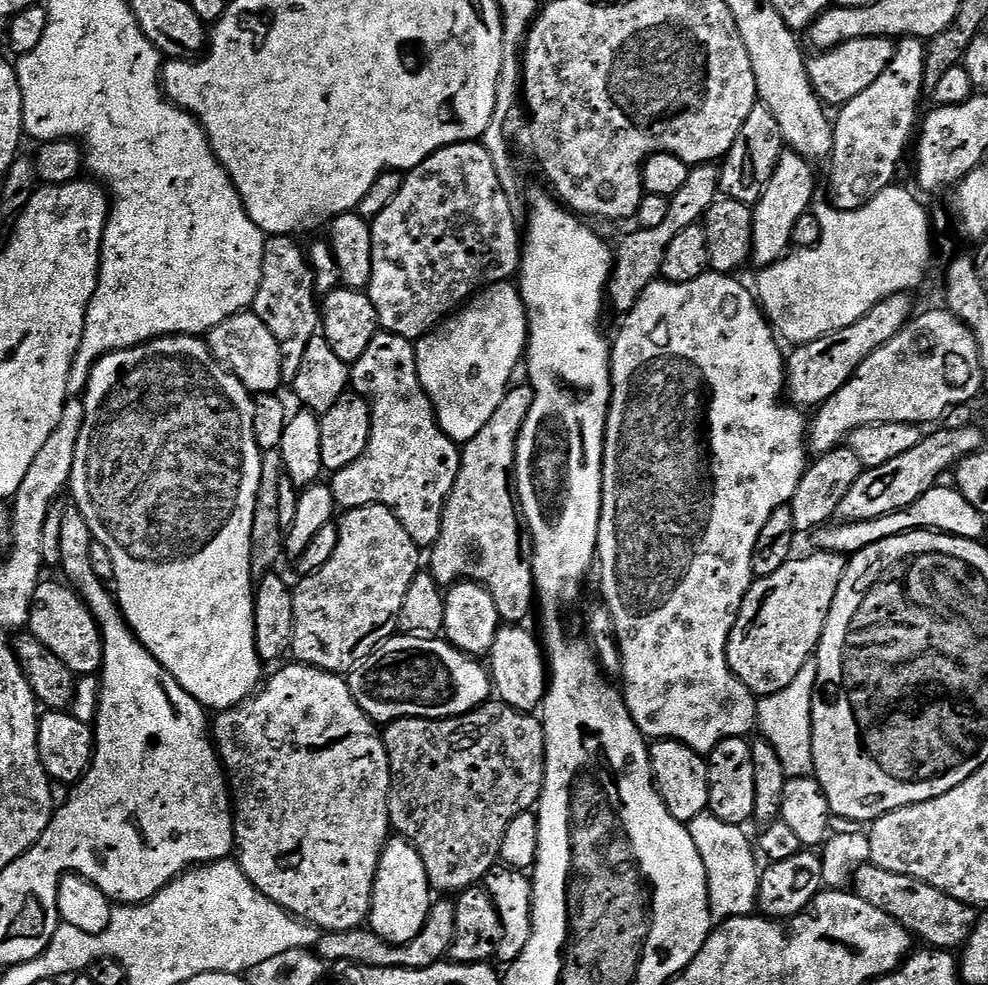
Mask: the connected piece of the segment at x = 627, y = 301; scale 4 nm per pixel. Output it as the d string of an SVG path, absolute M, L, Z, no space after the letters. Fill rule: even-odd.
M715 163L695 165L689 171L682 190L670 198L670 214L666 214L659 226L653 228L641 228L632 230L629 236L620 240L620 245L614 248L614 263L612 265L612 276L608 279L608 290L606 300L620 311L626 314L642 298L642 290L650 286L660 275L662 258L666 258L666 248L670 246L671 240L686 226L700 224L704 219L706 210L718 199L718 185L720 182L720 170Z

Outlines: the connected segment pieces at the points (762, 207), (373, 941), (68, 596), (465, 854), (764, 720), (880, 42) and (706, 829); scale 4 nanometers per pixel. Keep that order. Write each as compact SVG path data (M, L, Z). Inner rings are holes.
M785 150L781 154L774 178L770 178L752 214L750 260L753 265L756 263L757 269L769 268L774 262L783 260L793 247L794 222L798 222L798 218L802 218L802 214L814 204L812 195L816 192L816 176L812 173L812 168L810 161L796 152Z
M433 903L432 909L428 911L426 918L426 926L422 926L422 930L418 934L418 938L410 938L410 942L405 944L388 944L381 936L377 936L375 932L367 927L361 926L351 928L349 932L326 932L321 935L320 940L315 946L321 960L325 962L351 962L354 964L365 964L371 968L429 968L432 964L439 964L449 955L451 950L451 942L454 938L455 930L455 910L451 903L440 904Z
M41 579L34 590L27 631L38 638L46 650L58 654L58 658L62 658L77 677L95 676L104 664L104 642L98 622L85 604L84 597L67 583Z
M498 698L489 699L488 703L473 712L467 712L445 720L423 720L417 716L409 716L407 720L395 720L383 729L384 749L388 751L388 764L392 768L392 785L388 791L388 823L397 837L411 842L414 850L418 850L418 858L422 858L422 866L426 866L428 884L437 893L453 892L459 894L463 890L479 885L484 877L497 867L502 850L502 838L506 834L506 826L518 818L518 814L531 812L540 803L540 795L544 789L544 759L546 758L546 738L541 717L536 714L519 712Z
M810 659L794 682L786 686L786 690L778 690L778 694L763 697L756 705L756 722L758 732L763 739L774 746L778 758L782 762L782 770L788 777L812 776L814 766L814 746L812 745L812 699L816 689L816 661Z
M887 36L874 38L854 38L850 42L842 42L836 48L830 48L816 54L808 60L808 73L814 90L825 105L843 106L849 104L866 86L874 86L878 78L882 78L882 70L890 66L896 53L897 41Z
M709 811L698 814L698 818L691 820L686 827L698 846L702 866L706 866L708 909L720 918L749 915L757 907L756 891L760 878L756 868L758 856L750 836L748 840L744 833L745 829L739 824L722 822L722 818Z

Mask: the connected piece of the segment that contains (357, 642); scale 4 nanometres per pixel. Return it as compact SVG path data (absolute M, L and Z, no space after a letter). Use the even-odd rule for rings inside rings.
M371 504L361 508L349 508L343 515L338 520L338 547L334 554L330 554L330 562L303 577L299 581L301 584L292 588L294 638L291 655L299 663L308 664L311 668L321 668L337 674L351 673L375 648L397 635L406 589L422 568L421 549L417 548L402 522L398 522L392 509L381 504Z

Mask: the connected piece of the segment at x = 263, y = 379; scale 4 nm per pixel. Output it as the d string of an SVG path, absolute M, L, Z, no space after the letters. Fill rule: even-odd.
M245 310L226 318L226 322L209 330L206 343L214 359L235 374L249 392L276 394L281 391L282 354L274 334L266 330L266 322L262 322L262 318L258 318L255 312Z

